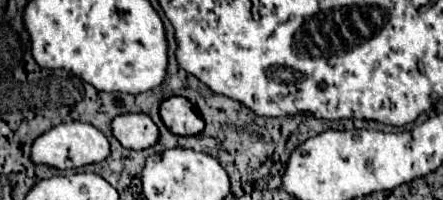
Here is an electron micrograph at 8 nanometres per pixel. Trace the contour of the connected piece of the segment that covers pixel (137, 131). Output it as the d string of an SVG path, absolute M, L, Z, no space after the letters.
M120 114L112 122L112 130L120 144L130 150L146 150L160 138L158 126L146 114Z

